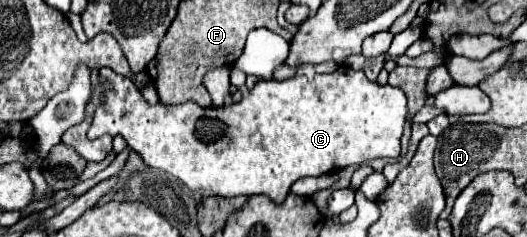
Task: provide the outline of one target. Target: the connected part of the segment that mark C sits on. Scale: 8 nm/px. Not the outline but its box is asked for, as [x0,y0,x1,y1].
[87,65,407,203]

